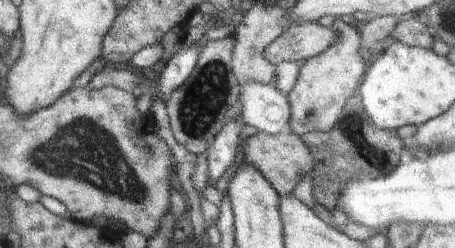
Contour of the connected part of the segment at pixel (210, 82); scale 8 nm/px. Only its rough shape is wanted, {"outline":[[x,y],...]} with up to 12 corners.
{"outline":[[234,32],[207,41],[164,101],[175,140],[206,152],[239,98]]}

